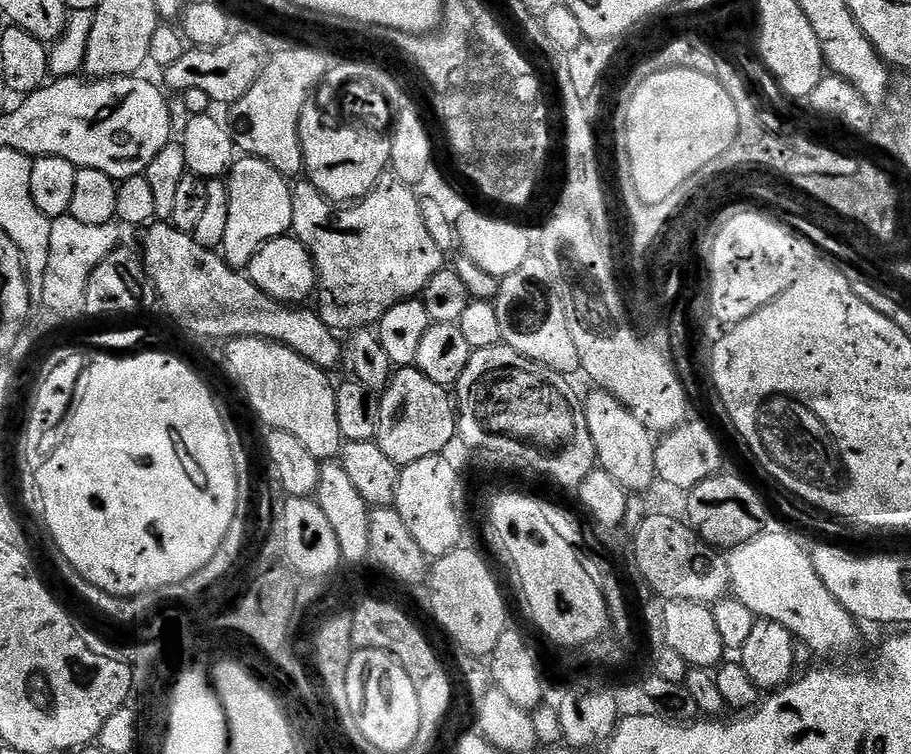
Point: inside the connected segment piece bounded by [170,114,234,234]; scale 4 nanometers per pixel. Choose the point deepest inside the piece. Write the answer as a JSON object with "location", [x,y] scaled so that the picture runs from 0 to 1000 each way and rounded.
{"location":[228,195]}

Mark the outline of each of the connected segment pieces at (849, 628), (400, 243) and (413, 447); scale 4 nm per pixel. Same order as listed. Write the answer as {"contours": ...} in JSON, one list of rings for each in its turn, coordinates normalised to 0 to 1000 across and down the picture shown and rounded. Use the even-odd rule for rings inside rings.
{"contours":[[[[840,703],[818,721],[802,728],[797,741],[802,789],[809,790],[831,820],[858,825],[870,846],[900,870],[926,870],[939,857],[944,844],[940,834],[943,833],[941,822],[922,802],[915,788],[911,788],[911,782],[907,782],[902,767],[898,767],[898,756],[894,756],[888,728],[883,728],[867,707]]],[[[329,236],[321,244],[319,312],[329,318],[342,340],[351,393],[349,415],[360,435],[390,438],[412,431],[428,406],[460,394],[468,374],[488,354],[490,336],[472,316],[472,305],[468,305],[468,294],[463,294],[462,261],[452,255],[456,253],[439,239],[422,236],[403,260],[369,286],[370,272],[351,256],[341,239]]],[[[456,485],[431,492],[416,532],[413,590],[419,597],[419,602],[424,602],[424,607],[428,607],[428,613],[436,618],[482,605],[495,584],[502,582],[503,546],[493,516],[481,512],[481,507],[472,507],[472,501],[468,501],[468,496],[460,493]]]]}

